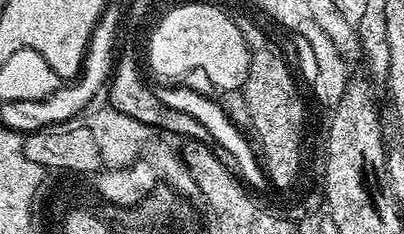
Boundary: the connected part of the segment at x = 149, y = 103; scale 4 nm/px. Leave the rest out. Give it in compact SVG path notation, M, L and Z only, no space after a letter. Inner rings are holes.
M122 52L119 54L118 60L111 72L110 80L106 85L108 91L107 104L120 111L123 115L128 115L134 120L144 125L148 125L155 131L163 131L165 134L177 133L180 137L188 137L189 142L210 146L214 159L218 159L218 163L222 163L226 168L235 170L234 155L230 155L230 151L226 151L226 147L222 147L222 143L212 140L210 131L206 131L206 127L202 127L202 123L198 123L198 119L193 119L191 115L185 115L183 111L174 111L174 107L166 107L166 103L162 103L162 99L158 99L156 89L148 86L144 82L144 77L140 74L140 69L136 66L136 61L130 54Z

